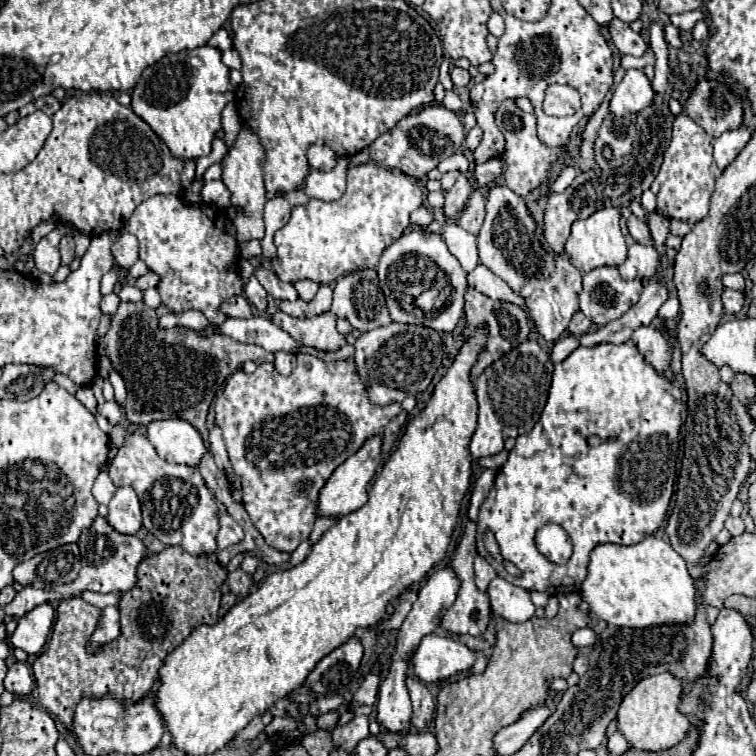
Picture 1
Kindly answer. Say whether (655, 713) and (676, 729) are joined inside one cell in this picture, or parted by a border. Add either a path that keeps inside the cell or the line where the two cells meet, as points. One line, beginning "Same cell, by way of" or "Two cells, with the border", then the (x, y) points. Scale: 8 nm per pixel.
Same cell, by way of (667, 719)

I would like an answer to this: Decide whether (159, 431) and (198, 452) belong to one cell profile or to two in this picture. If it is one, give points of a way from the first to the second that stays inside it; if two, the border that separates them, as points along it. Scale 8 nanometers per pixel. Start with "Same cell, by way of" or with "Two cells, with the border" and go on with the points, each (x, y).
Same cell, by way of (184, 444)

